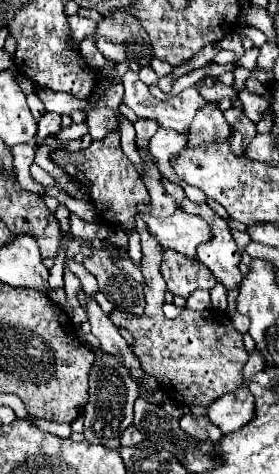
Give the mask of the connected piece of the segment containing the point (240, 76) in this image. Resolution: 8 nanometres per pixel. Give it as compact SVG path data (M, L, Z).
M240 66L234 71L234 84L233 84L233 90L235 90L235 93L238 95L241 91L245 90L245 81L247 78L250 77L251 72L247 70L246 68Z

